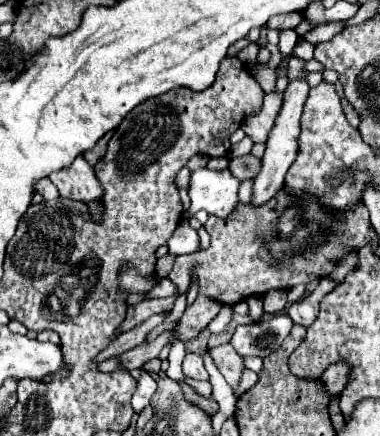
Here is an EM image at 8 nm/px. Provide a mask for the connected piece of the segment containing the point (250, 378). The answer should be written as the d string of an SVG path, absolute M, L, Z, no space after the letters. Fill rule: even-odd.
M246 369L244 373L242 373L242 379L240 379L240 383L238 383L238 387L236 387L236 397L240 397L242 393L246 393L246 391L250 391L254 385L258 383L258 373L254 373L254 371L250 371L250 369Z

